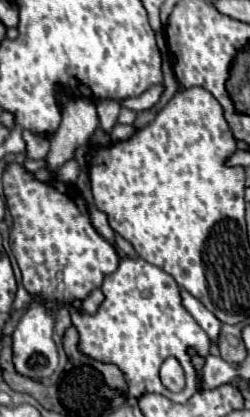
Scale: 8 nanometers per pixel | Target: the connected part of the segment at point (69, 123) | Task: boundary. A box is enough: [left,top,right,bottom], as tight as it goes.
[45,97,99,173]

